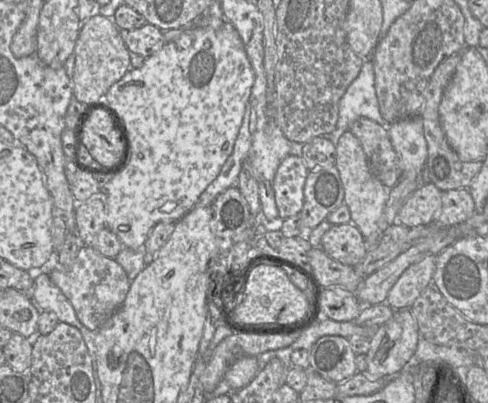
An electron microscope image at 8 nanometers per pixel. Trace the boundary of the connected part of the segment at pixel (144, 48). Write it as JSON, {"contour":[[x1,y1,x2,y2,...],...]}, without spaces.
{"contour":[[149,23,138,29,122,30,122,38,131,55,142,57,149,57,165,44,163,31]]}

